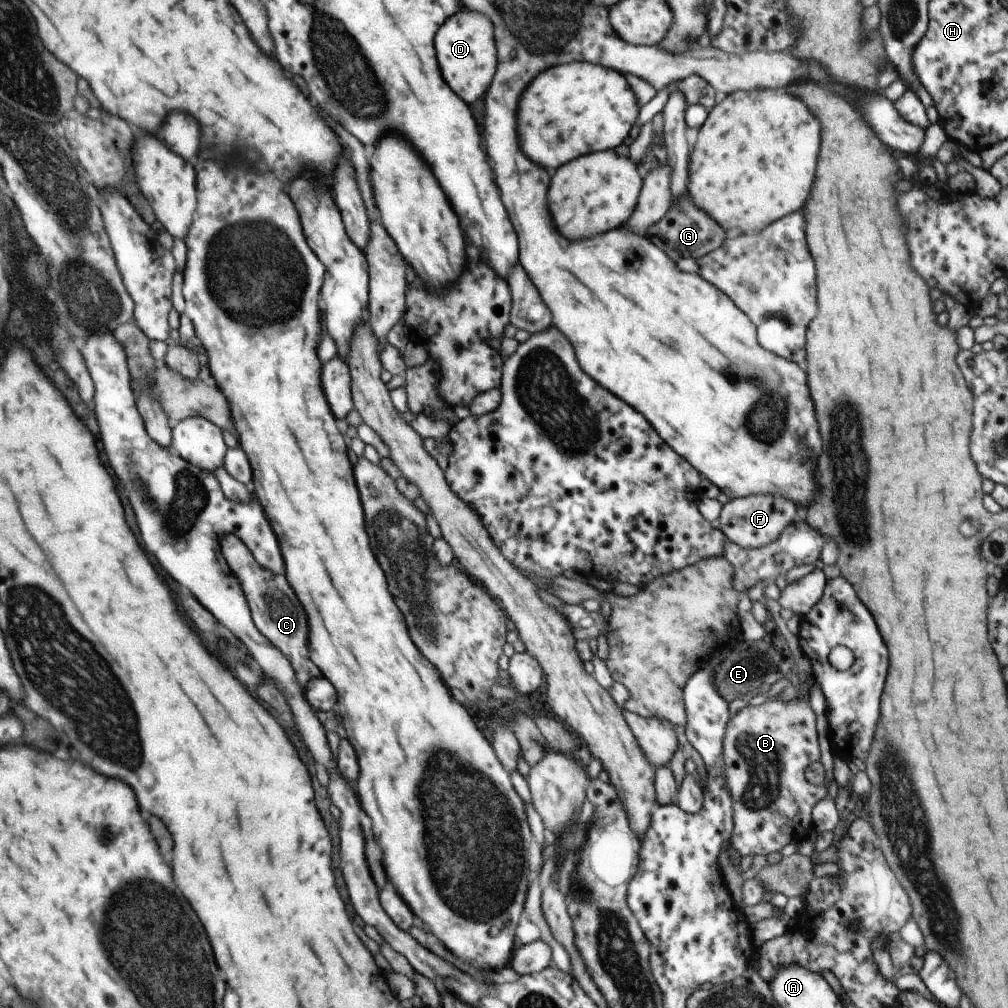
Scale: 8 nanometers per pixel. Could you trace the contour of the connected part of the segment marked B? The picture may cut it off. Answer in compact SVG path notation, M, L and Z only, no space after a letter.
M772 699L759 706L745 705L730 717L724 729L721 748L724 788L728 791L732 808L732 830L728 842L741 857L765 857L771 852L779 852L787 844L797 843L801 834L801 824L805 836L805 832L811 826L810 811L827 794L824 785L812 786L807 780L803 782L801 774L809 762L819 760L815 714L813 710L809 710L805 702L799 702L798 699Z

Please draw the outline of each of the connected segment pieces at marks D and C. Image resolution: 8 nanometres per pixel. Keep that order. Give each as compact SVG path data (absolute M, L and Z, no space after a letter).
M463 8L463 14L453 14L451 22L447 22L447 26L443 26L443 30L439 30L439 38L435 38L435 50L439 50L439 66L443 66L443 78L447 78L447 82L451 82L451 90L455 90L455 94L459 94L459 98L463 98L463 102L475 102L477 98L481 98L491 82L493 70L495 70L495 46L493 46L493 38L491 38L491 24L485 16L469 12Z
M235 534L222 535L220 541L222 542L223 555L230 563L231 569L242 580L242 586L246 592L246 598L250 602L255 624L289 658L299 682L303 684L303 694L305 696L305 686L315 678L323 678L319 668L309 658L309 648L307 648L309 622L307 622L305 606L297 598L295 590L289 586L287 578L285 576L275 576L269 570L262 568L256 562L251 550L248 550L246 544Z

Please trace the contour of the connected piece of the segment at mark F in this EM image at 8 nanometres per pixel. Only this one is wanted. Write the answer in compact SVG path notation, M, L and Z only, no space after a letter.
M748 495L730 499L721 510L719 529L730 540L749 549L763 547L775 541L785 526L796 518L796 505L780 495Z

